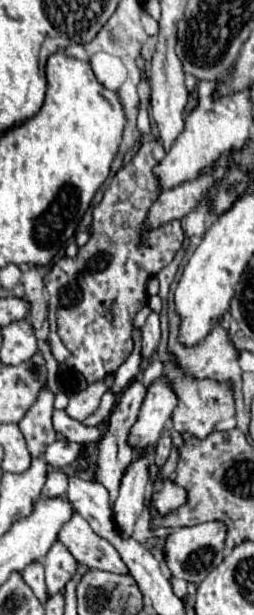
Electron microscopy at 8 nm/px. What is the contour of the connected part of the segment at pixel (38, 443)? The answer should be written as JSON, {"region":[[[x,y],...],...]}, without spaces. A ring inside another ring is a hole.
{"region":[[[44,385],[42,393],[38,393],[36,403],[18,423],[32,457],[40,457],[44,449],[56,441],[56,431],[52,429],[52,411],[54,411],[52,403],[54,403],[54,393],[48,389],[48,385]]]}

